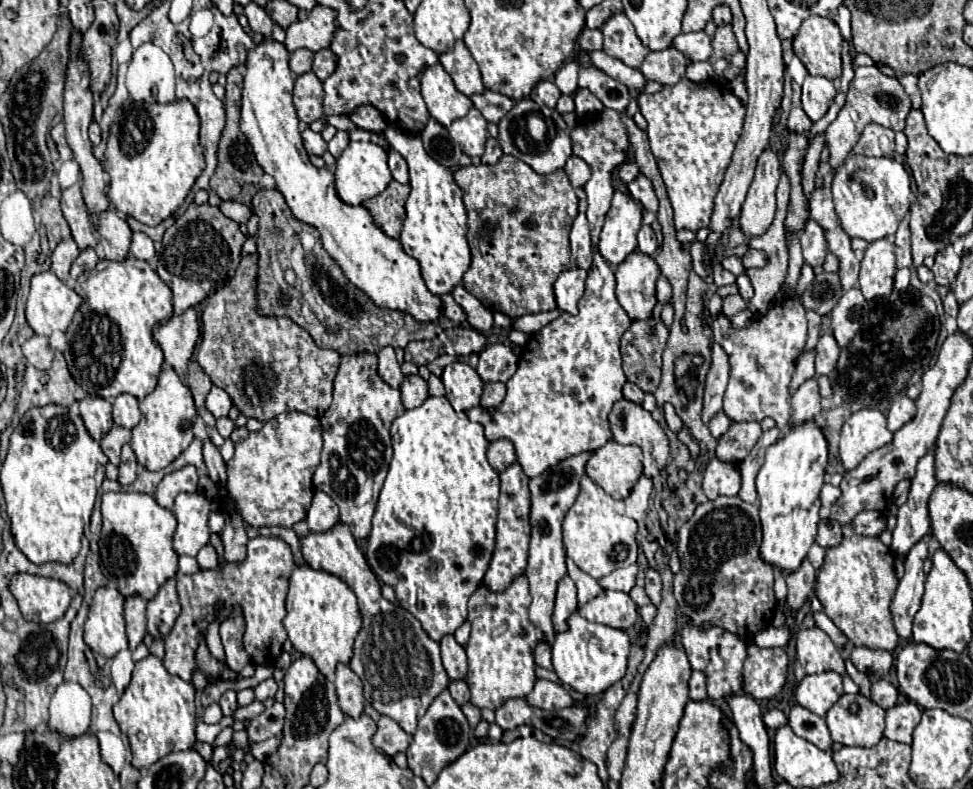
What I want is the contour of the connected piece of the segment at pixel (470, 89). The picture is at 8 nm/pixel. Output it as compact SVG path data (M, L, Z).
M458 41L458 45L454 45L454 51L442 53L440 63L450 73L450 77L454 79L454 85L460 93L464 93L468 97L476 95L476 93L484 93L486 87L482 83L480 69L478 69L476 61L470 57L470 51L466 49L464 41Z

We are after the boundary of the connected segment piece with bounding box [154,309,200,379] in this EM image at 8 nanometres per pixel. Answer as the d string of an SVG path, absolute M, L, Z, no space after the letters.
M188 309L182 315L174 315L168 323L154 329L154 339L164 351L164 361L172 365L180 379L186 379L188 375L188 361L194 353L198 337L200 329L194 309Z

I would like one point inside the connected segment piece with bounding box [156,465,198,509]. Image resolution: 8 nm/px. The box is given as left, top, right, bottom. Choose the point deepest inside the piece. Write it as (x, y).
(186, 480)

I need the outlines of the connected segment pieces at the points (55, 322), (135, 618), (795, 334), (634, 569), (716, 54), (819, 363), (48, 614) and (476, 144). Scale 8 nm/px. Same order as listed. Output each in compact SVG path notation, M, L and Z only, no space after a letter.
M52 271L32 277L26 301L26 321L36 335L50 337L54 331L66 331L82 297L62 283Z
M128 597L124 605L126 617L126 631L128 631L128 645L134 651L146 635L146 601L142 597Z
M786 297L778 303L772 305L772 309L766 315L756 317L748 327L736 329L732 327L730 319L720 313L712 319L712 331L714 331L714 341L726 351L730 359L730 383L724 395L724 413L736 421L762 421L764 417L772 417L780 429L784 429L790 421L790 381L794 373L794 359L798 353L806 347L808 341L808 321L806 321L806 309L800 301L800 297Z
M630 565L630 567L624 567L624 569L614 569L610 575L602 577L598 583L600 583L602 589L630 593L630 589L634 587L636 573L638 573L638 565Z
M722 25L718 27L714 39L712 39L712 55L708 59L708 63L716 63L718 59L730 59L736 51L738 51L738 43L736 43L736 37L734 37L734 31L732 31L732 25Z
M830 333L820 337L820 341L816 345L816 377L830 375L836 367L838 355L840 355L840 349L838 349L834 337L830 337Z
M28 573L14 575L10 581L10 591L20 605L22 617L40 625L62 619L72 601L66 583Z
M472 107L468 111L466 117L460 117L456 119L448 131L450 131L450 137L462 147L462 151L468 155L468 157L480 157L484 153L484 143L488 139L488 121L482 117L482 113Z

